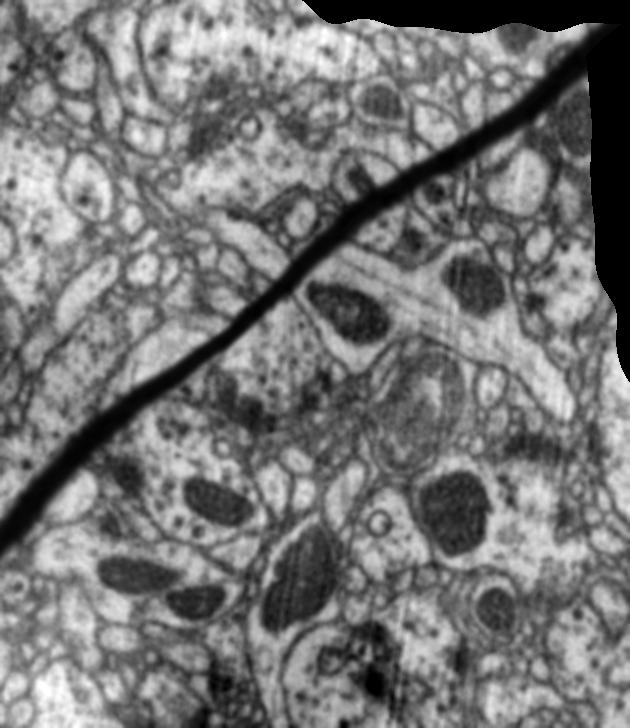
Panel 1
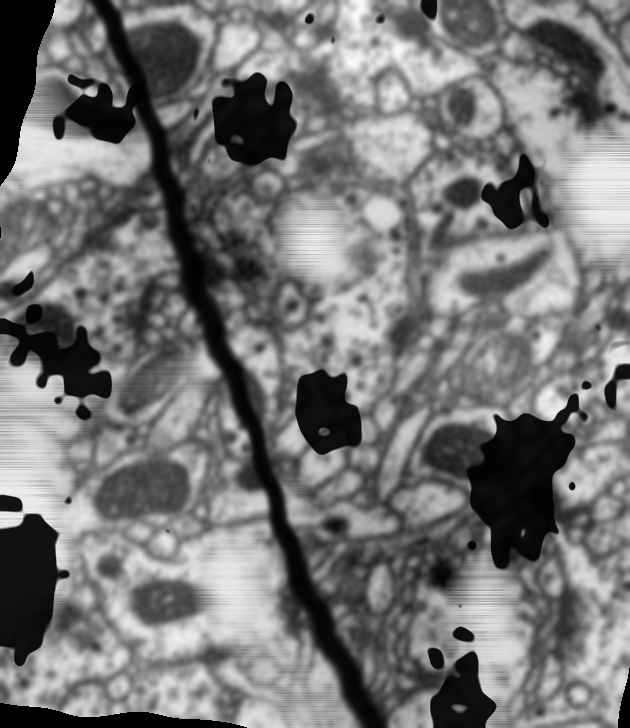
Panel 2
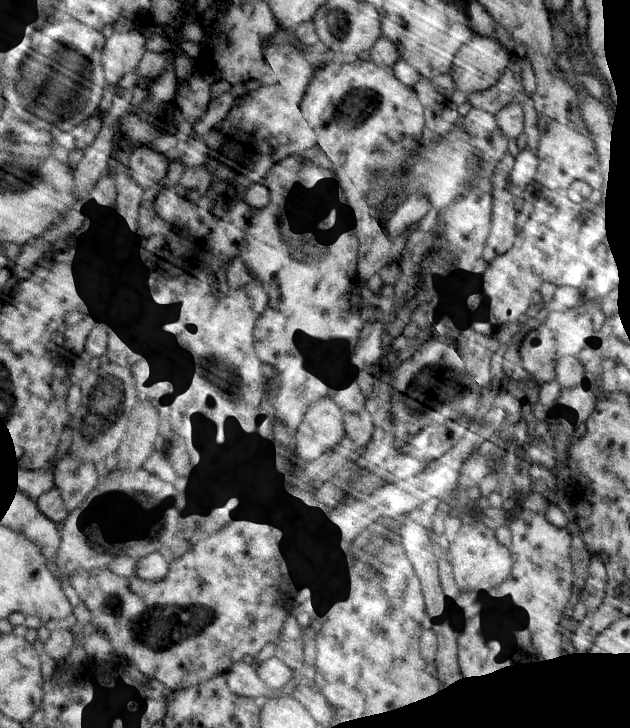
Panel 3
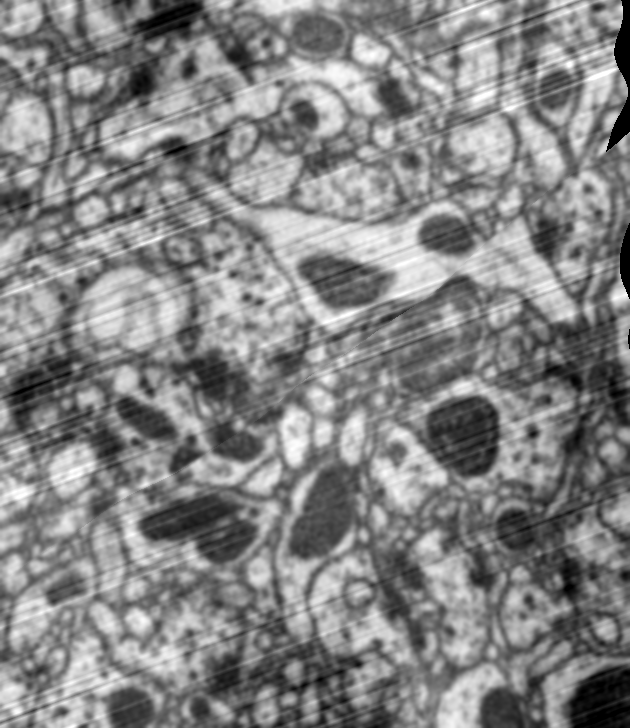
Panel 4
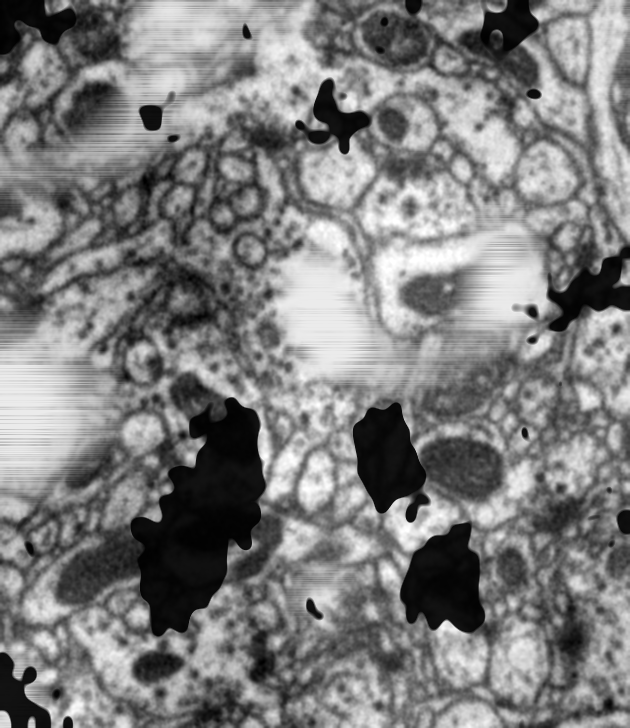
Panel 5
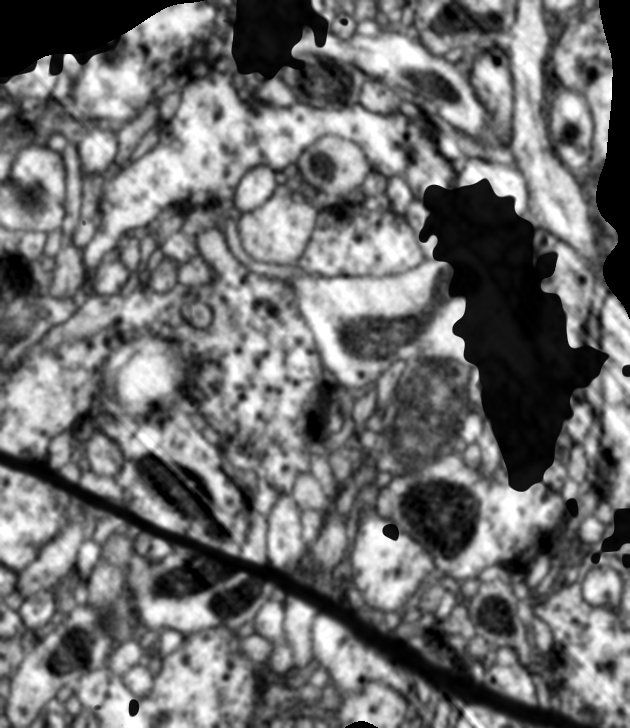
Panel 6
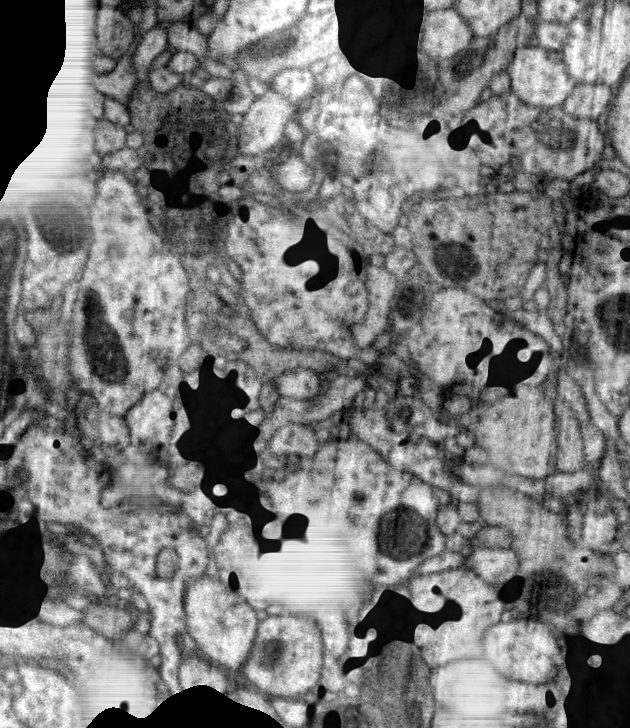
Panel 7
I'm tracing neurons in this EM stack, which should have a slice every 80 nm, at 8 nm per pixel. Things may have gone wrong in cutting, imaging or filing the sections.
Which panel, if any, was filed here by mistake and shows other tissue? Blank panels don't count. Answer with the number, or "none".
7

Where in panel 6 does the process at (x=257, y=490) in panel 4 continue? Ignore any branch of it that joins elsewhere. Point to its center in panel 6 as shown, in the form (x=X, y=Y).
(x=257, y=368)

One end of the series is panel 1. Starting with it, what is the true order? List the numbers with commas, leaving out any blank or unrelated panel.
1, 4, 6, 5, 2, 3

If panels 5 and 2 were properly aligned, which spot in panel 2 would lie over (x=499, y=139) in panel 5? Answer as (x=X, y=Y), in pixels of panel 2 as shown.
(x=560, y=136)

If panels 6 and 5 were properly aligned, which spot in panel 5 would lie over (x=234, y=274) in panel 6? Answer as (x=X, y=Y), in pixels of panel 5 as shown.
(x=293, y=212)

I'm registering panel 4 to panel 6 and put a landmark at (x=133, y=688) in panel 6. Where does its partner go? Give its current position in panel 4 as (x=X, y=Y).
(x=134, y=621)

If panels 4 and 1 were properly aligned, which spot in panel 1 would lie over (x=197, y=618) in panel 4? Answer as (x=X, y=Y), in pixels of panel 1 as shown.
(x=170, y=679)

